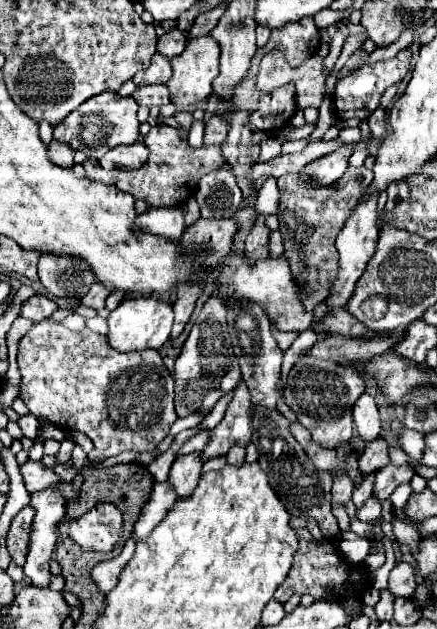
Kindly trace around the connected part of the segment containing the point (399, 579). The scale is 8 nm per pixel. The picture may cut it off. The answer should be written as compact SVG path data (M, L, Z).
M397 563L389 575L389 591L399 597L411 599L417 591L417 581L413 567L409 563Z

